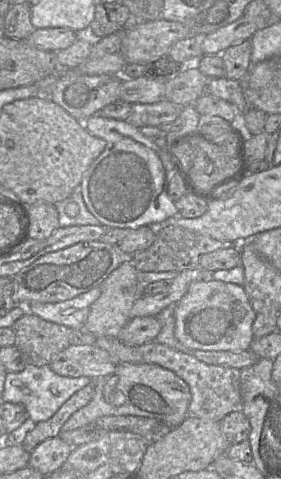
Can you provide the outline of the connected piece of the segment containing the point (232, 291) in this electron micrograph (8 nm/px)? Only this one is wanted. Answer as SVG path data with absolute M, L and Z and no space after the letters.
M217 280L192 283L187 293L175 304L177 340L187 348L203 351L248 351L253 337L252 324L257 313L252 308L243 286Z

